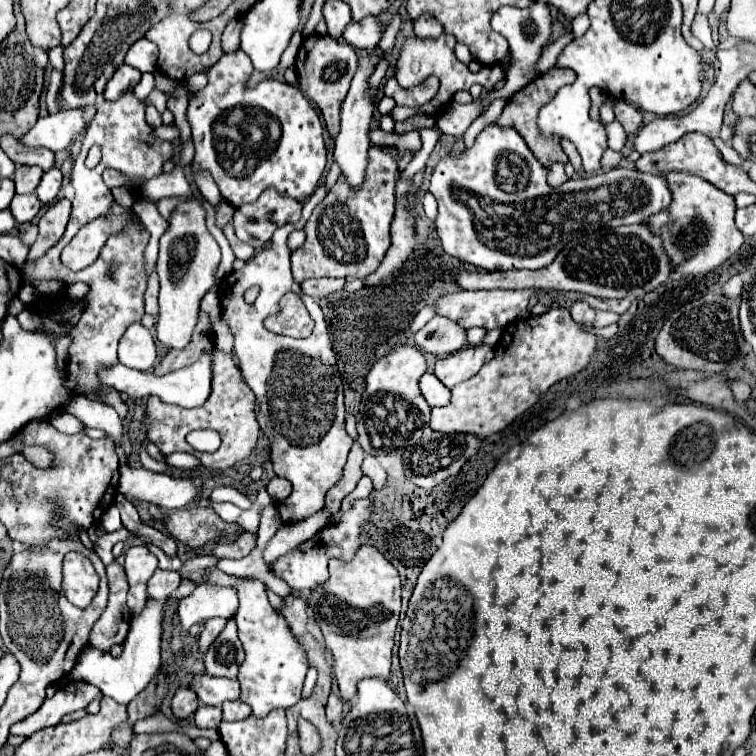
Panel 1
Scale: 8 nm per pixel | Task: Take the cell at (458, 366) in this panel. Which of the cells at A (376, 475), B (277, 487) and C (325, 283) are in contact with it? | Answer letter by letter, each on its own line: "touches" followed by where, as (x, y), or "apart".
A: apart
B: apart
C: apart

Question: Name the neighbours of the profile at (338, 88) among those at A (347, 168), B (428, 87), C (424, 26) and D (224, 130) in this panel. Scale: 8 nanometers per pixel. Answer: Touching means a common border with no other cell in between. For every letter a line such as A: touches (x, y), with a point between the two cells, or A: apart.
A: touches (345, 96)
B: apart
C: apart
D: touches (304, 94)

